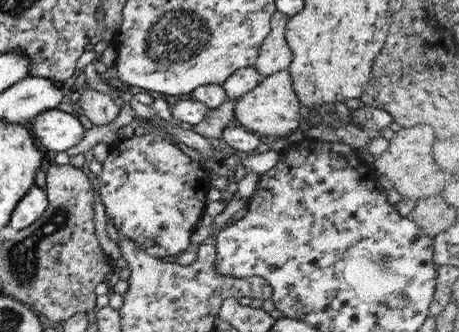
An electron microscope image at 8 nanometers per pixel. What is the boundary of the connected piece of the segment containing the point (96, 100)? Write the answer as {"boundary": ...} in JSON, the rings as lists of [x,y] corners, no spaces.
{"boundary":[[[86,89],[77,94],[77,102],[80,112],[92,126],[106,125],[118,116],[119,109],[110,100],[110,97],[102,92]]]}

